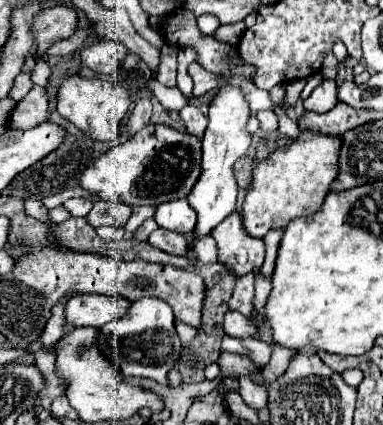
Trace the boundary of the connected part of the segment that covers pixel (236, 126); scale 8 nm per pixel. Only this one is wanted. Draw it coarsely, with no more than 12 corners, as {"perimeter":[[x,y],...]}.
{"perimeter":[[240,88],[210,104],[190,246],[236,210],[232,166],[250,146]]}

